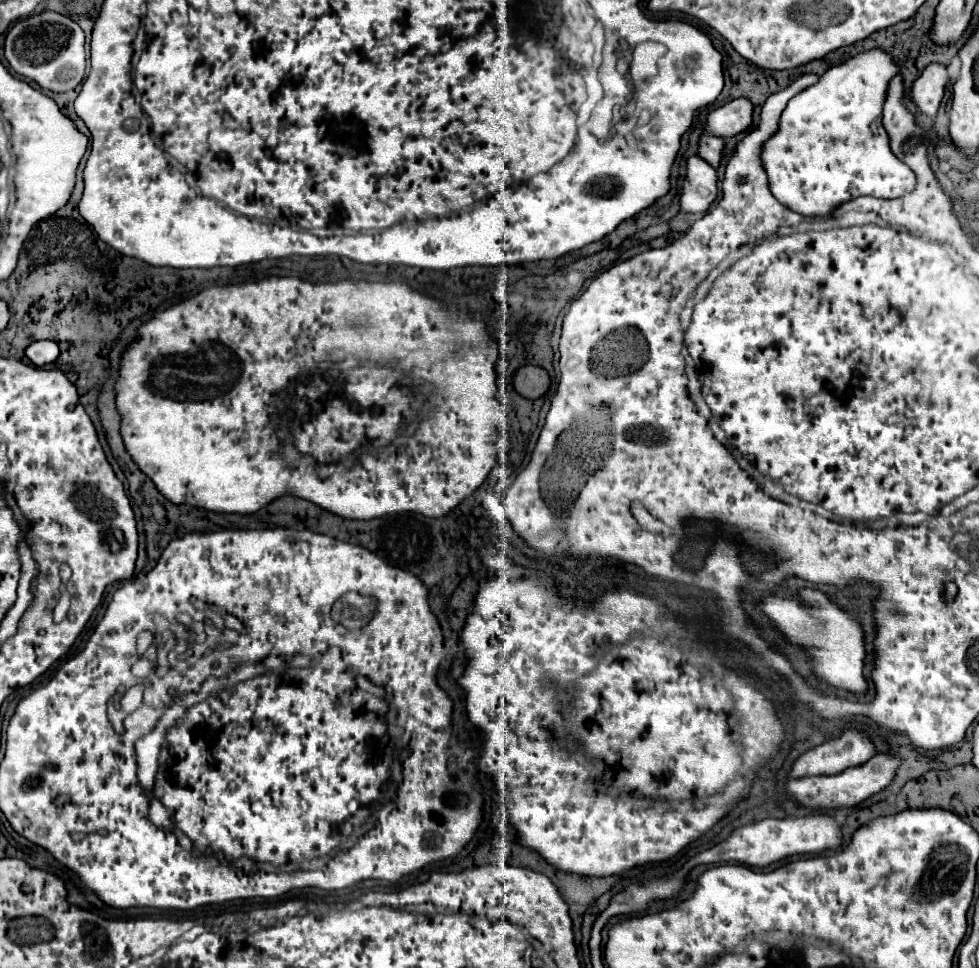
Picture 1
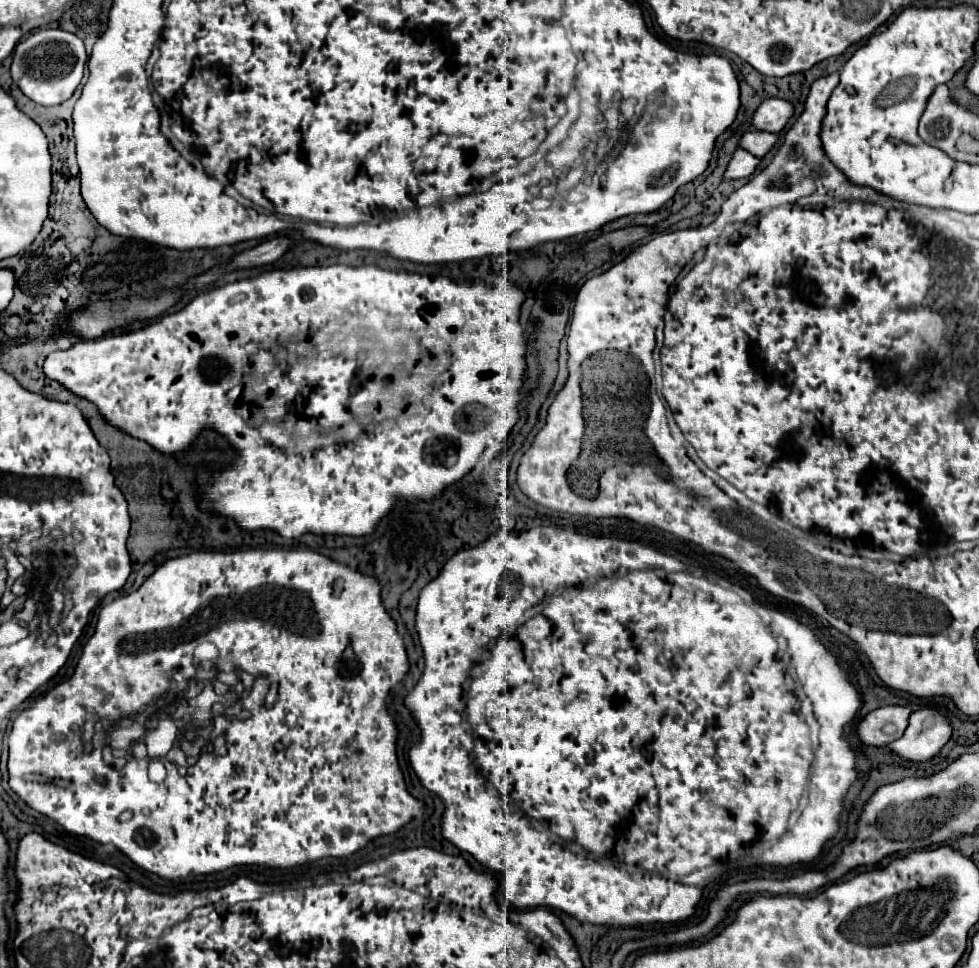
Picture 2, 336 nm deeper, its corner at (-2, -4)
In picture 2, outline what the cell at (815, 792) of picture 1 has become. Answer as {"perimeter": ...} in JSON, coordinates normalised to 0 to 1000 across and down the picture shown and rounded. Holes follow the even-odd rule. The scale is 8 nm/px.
{"perimeter":[[[944,730],[930,739],[923,759],[907,772],[927,786],[946,786],[954,782],[972,761],[968,739],[956,730]]]}

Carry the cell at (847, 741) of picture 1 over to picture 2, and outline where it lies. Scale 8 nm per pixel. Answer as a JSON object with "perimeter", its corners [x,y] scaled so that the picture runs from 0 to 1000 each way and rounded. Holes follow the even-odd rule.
{"perimeter":[[[905,728],[891,737],[887,737],[878,749],[876,759],[885,770],[907,770],[921,761],[923,753],[927,751],[927,741],[932,732],[921,728]]]}

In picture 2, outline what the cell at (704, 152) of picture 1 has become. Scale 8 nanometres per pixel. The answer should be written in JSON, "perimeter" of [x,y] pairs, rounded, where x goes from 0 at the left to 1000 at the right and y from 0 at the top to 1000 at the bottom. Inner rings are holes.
{"perimeter":[[[764,135],[760,137],[760,142],[756,144],[756,152],[770,158],[772,162],[780,162],[791,150],[795,148],[795,139],[793,137],[784,137],[784,135]]]}

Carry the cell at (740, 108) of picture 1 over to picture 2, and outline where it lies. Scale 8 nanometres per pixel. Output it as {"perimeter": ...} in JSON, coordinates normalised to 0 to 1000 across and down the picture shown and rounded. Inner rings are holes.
{"perimeter":[[[780,102],[778,108],[772,113],[768,129],[776,135],[787,135],[787,137],[797,137],[807,121],[811,119],[811,108],[803,102]]]}

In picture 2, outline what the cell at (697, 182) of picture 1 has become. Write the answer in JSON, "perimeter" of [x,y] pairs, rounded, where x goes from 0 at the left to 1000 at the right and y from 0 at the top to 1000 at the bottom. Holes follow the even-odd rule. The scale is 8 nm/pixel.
{"perimeter":[[[752,154],[748,166],[744,168],[744,175],[740,179],[742,185],[756,185],[756,183],[766,183],[772,173],[776,170],[778,164],[772,166],[772,162],[768,158],[764,158],[762,154]]]}

